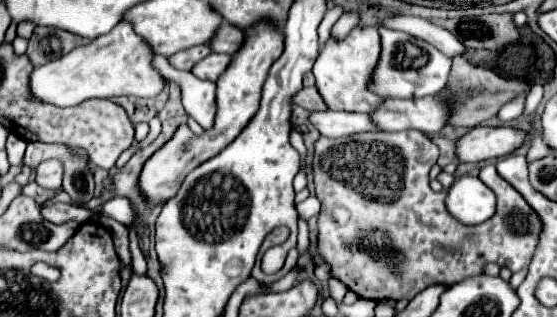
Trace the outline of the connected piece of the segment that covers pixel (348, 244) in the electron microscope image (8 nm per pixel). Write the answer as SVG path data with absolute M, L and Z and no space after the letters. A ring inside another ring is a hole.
M370 131L370 133L356 133L350 135L346 139L328 139L328 137L320 137L314 143L314 159L312 159L312 171L314 171L314 189L316 189L316 197L322 203L320 215L318 215L318 255L322 257L322 261L330 267L330 275L338 281L342 281L350 291L354 291L358 297L362 299L372 299L372 301L384 301L384 299L414 299L420 291L424 291L430 285L452 285L452 281L460 279L460 277L468 277L468 275L476 275L482 273L482 265L484 263L498 263L498 265L506 265L512 273L520 271L524 265L530 265L534 247L536 247L536 237L540 233L540 219L536 217L534 209L524 201L524 197L520 197L520 193L516 193L516 189L512 189L512 185L508 185L496 171L496 167L492 163L484 165L480 169L480 179L484 185L488 185L496 197L498 197L498 209L496 215L492 219L488 219L486 223L478 225L478 227L466 227L462 223L458 223L454 217L448 215L444 203L442 203L442 193L434 193L428 185L428 173L432 169L432 165L438 159L438 147L420 131L398 131L398 133L384 133L384 131ZM396 175L402 175L402 183L400 183L400 197L392 203L386 203L386 191L396 191Z

